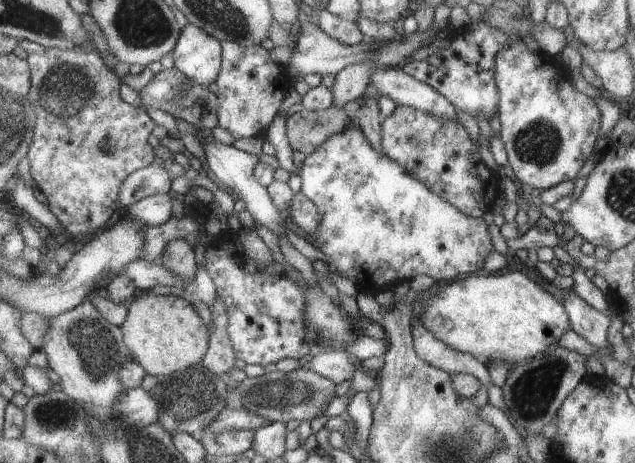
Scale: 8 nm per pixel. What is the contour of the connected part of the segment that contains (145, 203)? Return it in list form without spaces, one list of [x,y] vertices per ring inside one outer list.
[[[157,194],[142,198],[127,207],[127,215],[131,215],[141,225],[157,226],[171,217],[173,211],[173,194]]]

